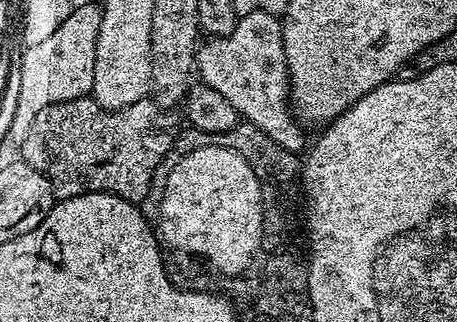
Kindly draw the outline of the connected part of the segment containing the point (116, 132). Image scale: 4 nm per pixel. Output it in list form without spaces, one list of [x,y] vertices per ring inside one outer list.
[[[87,96],[50,104],[42,108],[30,124],[30,132],[18,145],[19,157],[30,168],[42,172],[50,180],[52,197],[56,200],[82,196],[83,194],[113,194],[127,202],[143,203],[156,169],[167,159],[172,143],[176,140],[178,125],[175,113],[159,106],[151,97],[144,97],[121,110],[108,110],[99,106],[96,99]]]

